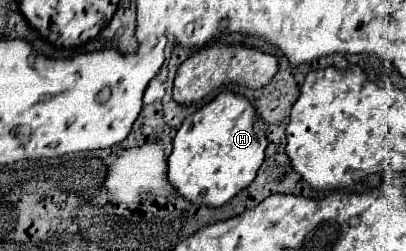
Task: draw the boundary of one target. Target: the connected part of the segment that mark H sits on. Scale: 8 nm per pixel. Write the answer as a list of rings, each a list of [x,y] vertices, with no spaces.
[[[220,92],[178,128],[168,158],[168,180],[184,200],[220,208],[252,184],[264,162],[266,146],[266,124],[254,106],[244,96]]]

